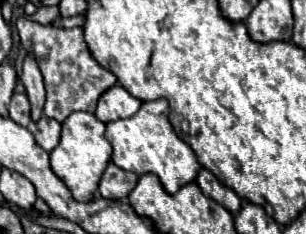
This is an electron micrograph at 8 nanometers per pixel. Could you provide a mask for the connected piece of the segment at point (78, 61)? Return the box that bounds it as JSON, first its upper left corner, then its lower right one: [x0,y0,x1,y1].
[16,17,116,123]

